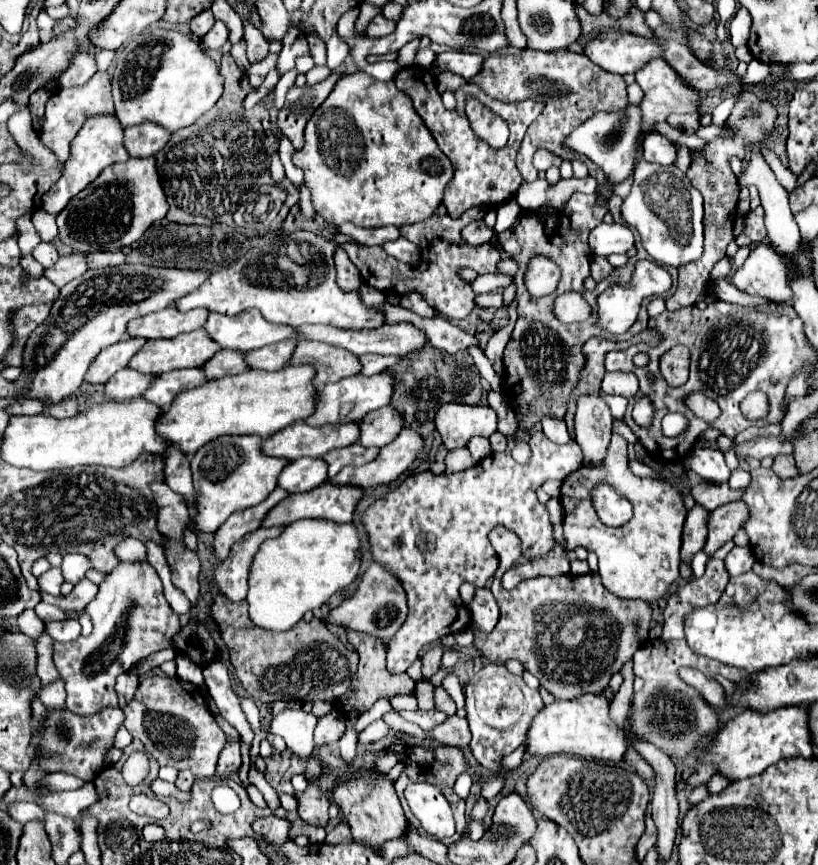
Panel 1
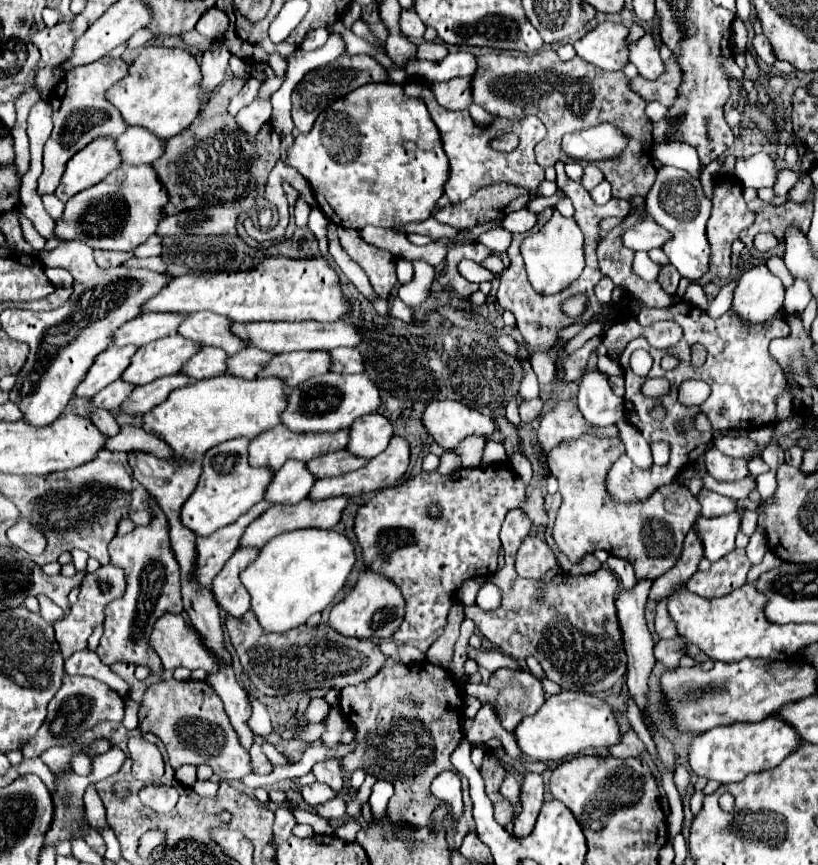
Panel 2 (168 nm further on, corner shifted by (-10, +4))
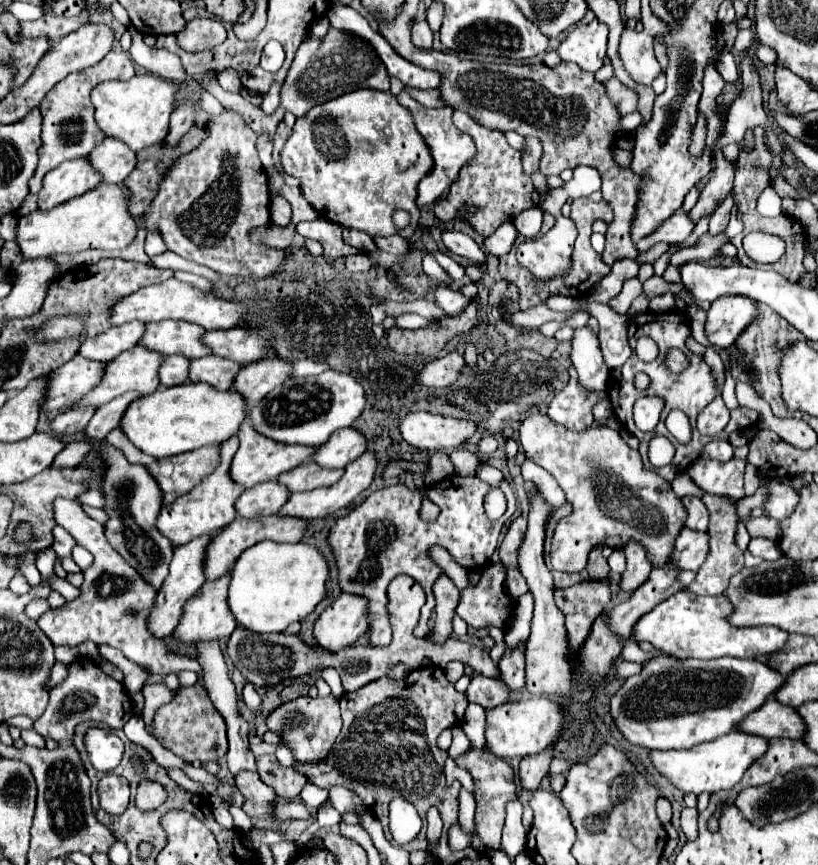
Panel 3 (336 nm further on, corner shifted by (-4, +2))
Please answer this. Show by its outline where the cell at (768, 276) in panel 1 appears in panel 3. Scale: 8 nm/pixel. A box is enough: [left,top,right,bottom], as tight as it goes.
[705,296,757,348]

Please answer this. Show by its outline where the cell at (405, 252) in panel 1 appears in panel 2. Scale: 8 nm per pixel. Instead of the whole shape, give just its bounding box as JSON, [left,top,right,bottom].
[397,260,435,306]

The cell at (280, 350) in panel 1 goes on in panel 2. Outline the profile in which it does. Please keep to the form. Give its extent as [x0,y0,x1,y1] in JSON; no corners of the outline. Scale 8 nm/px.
[227,346,275,378]

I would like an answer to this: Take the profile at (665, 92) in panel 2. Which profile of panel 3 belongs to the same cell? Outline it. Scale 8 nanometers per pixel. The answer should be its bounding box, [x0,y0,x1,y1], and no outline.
[603,78,637,116]

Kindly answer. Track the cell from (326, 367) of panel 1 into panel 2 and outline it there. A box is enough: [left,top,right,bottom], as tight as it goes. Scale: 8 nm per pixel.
[259,350,331,388]

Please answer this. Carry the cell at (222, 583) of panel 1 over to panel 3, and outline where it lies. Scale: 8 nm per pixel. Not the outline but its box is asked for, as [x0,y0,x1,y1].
[171,574,235,646]

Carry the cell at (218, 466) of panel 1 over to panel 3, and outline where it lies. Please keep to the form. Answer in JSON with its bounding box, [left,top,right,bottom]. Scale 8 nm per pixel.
[157,436,241,546]

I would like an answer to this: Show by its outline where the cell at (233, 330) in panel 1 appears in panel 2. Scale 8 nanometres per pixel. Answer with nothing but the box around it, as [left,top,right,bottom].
[179,312,247,354]

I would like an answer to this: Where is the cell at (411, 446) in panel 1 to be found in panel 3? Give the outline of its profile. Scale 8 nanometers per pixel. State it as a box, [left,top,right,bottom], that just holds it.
[277,452,375,522]

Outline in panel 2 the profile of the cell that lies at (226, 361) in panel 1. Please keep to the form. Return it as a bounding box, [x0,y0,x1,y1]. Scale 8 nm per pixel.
[183,346,227,380]

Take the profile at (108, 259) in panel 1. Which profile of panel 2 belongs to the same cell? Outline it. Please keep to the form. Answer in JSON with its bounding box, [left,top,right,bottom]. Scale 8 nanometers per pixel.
[133,236,161,258]

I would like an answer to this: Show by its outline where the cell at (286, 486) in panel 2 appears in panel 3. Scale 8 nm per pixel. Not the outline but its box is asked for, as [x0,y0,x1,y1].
[235,480,289,518]

